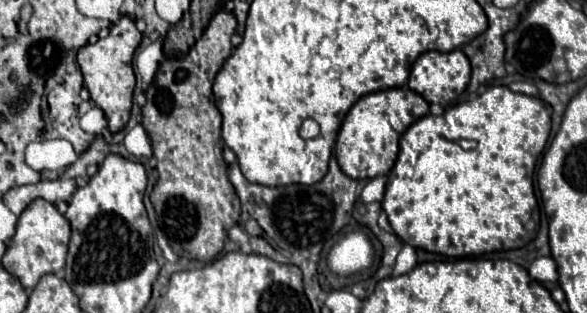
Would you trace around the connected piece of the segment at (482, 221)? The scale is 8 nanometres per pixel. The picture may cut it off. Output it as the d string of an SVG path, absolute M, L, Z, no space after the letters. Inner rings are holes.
M493 85L473 101L457 103L457 105L445 109L443 115L425 115L425 117L417 119L401 137L399 157L397 157L397 163L391 169L389 177L387 177L385 197L381 201L381 207L387 213L387 219L389 219L393 233L407 245L413 245L413 247L419 247L419 249L425 249L431 253L439 253L445 257L483 255L483 253L501 251L501 249L519 249L519 245L523 247L529 241L529 233L525 231L525 223L531 221L531 213L533 213L533 209L537 209L537 199L535 199L535 191L533 191L533 171L535 171L537 157L541 155L541 151L545 149L545 143L549 139L549 131L551 131L551 107L537 97L513 93L509 87L503 87L503 85ZM459 139L473 139L473 141L477 141L477 147L473 151L465 151L457 143Z

